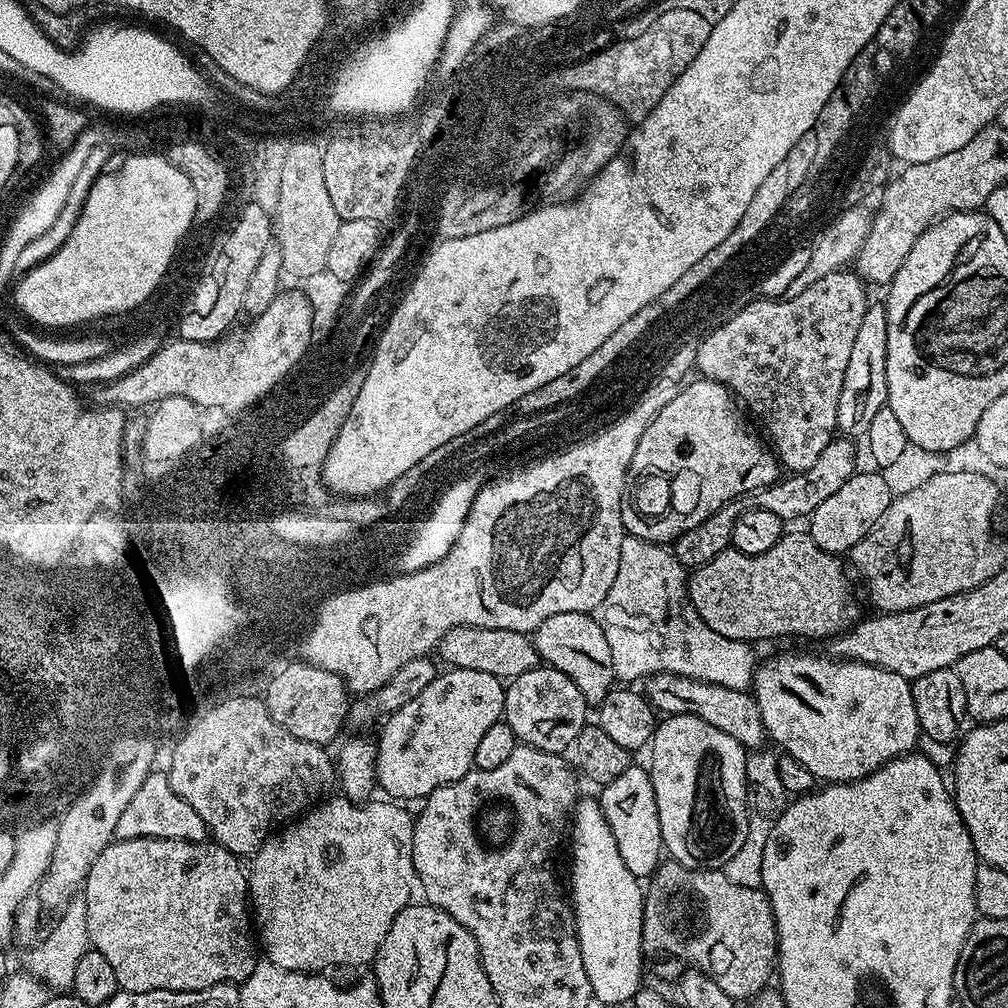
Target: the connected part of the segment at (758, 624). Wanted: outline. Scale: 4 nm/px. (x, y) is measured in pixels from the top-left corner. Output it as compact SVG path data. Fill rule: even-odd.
M789 531L778 543L770 546L770 550L757 556L729 550L695 569L690 576L688 594L702 622L726 638L749 642L772 640L775 636L788 636L791 632L796 636L835 638L857 623L862 613L852 597L848 576L836 561L839 559L833 553L819 548L811 536L800 532Z

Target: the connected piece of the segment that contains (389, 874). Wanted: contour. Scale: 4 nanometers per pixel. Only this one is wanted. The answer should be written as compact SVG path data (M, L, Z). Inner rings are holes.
M347 798L339 799L325 799L319 806L313 807L299 818L291 821L283 830L269 836L256 849L250 860L252 869L249 867L246 872L248 894L254 901L254 924L258 929L259 947L270 963L284 968L286 971L320 974L326 970L323 968L332 968L335 964L345 964L348 968L360 968L363 964L371 965L376 959L378 950L382 946L394 918L398 918L398 914L403 908L407 908L414 900L412 888L414 892L418 881L414 870L414 858L412 857L413 813L410 814L404 809L407 807L396 802L389 802L387 799L384 799L385 801L373 799L371 802L357 802Z

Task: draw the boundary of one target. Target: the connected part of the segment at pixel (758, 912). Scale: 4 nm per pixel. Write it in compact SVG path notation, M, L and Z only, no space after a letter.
M675 862L661 863L660 867L652 873L646 884L644 894L644 921L642 922L642 950L644 951L645 961L661 976L664 980L679 981L686 970L695 970L706 974L710 979L722 986L722 990L726 990L726 994L730 994L730 998L737 1002L748 1002L757 996L764 988L769 987L771 978L777 971L776 967L776 923L774 922L774 914L772 907L768 901L768 895L763 888L751 888L750 886L742 886L738 882L734 882L728 877L727 871L713 870L711 868L687 868Z

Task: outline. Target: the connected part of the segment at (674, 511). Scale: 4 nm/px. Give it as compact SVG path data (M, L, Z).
M707 378L685 383L679 394L662 406L654 422L646 426L646 434L638 441L638 450L634 450L634 458L624 477L624 499L620 505L625 533L652 544L667 545L683 532L706 522L706 518L722 510L722 506L739 501L739 496L747 492L755 494L780 480L782 465L775 451L756 437L747 419L737 397L726 385Z

